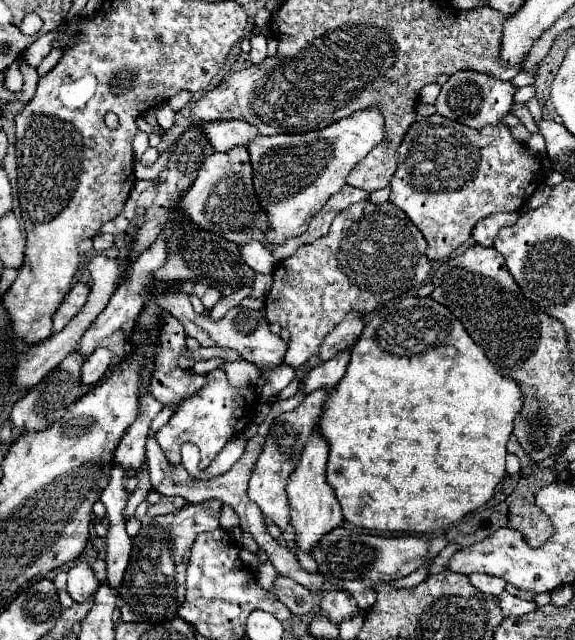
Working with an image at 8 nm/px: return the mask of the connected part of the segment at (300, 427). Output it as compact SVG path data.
M319 388L313 390L295 410L291 412L283 412L281 416L277 416L269 428L269 436L265 440L265 446L261 450L261 456L257 458L257 464L253 468L251 480L249 480L249 498L261 508L263 516L269 518L275 526L279 526L281 530L287 528L289 524L289 504L287 504L287 480L293 474L293 468L297 466L297 460L301 458L301 452L315 428L315 422L323 410L327 398L327 390Z

